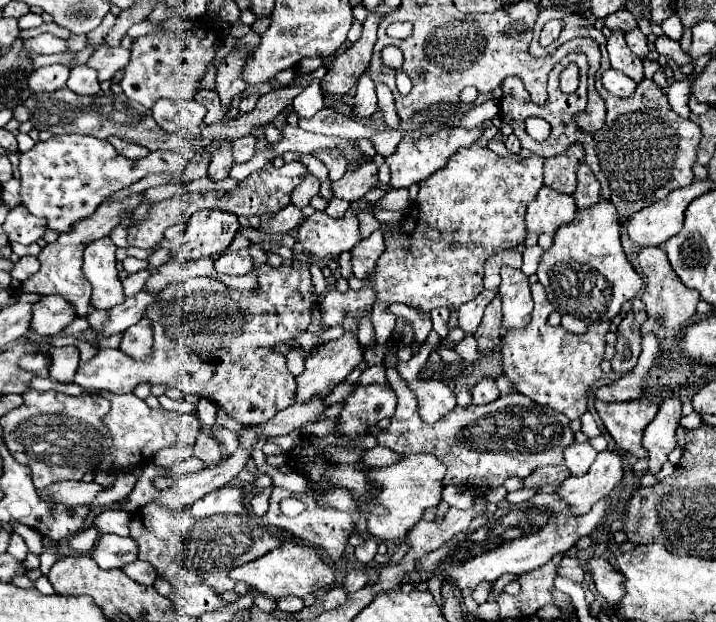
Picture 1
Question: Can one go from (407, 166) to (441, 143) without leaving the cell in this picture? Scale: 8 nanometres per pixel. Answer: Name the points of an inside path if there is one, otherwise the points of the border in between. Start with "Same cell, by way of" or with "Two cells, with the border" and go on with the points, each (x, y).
Same cell, by way of (420, 158)

